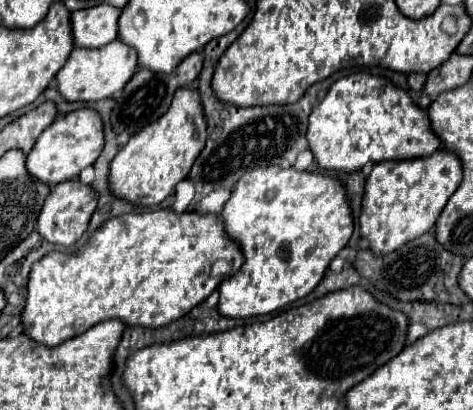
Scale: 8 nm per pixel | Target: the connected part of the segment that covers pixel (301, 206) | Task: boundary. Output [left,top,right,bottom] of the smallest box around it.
[217,167,353,317]

